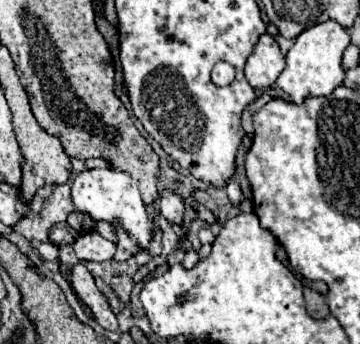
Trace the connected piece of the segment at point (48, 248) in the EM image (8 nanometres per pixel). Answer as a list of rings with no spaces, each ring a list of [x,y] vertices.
[[[40,243],[38,247],[38,253],[44,261],[58,261],[58,253],[60,253],[60,247],[54,245],[54,243]]]

